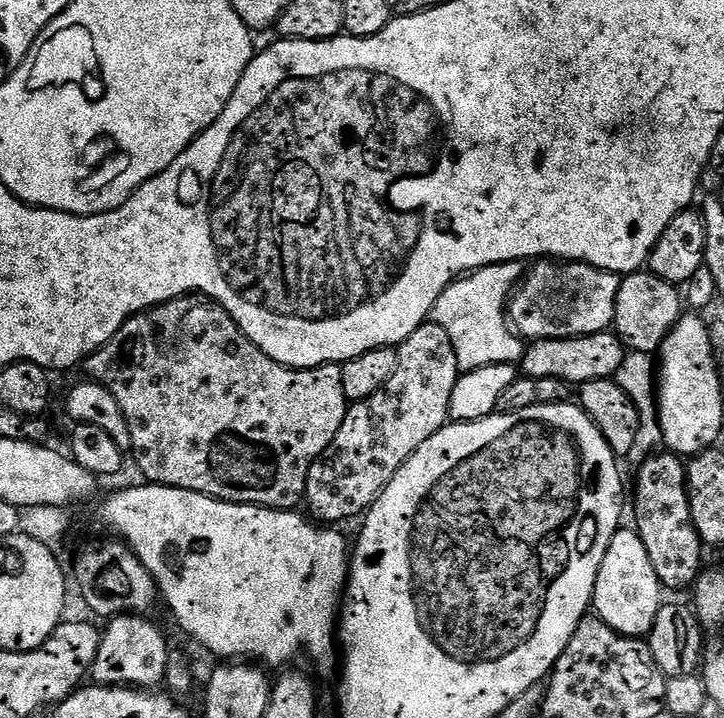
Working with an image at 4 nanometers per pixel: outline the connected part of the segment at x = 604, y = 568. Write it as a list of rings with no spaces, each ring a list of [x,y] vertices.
[[[621,527],[614,534],[610,550],[606,550],[606,558],[602,558],[602,566],[598,570],[591,602],[595,615],[623,636],[647,637],[662,603],[660,592],[662,585],[658,574],[654,574],[646,546],[642,546],[642,538],[631,527]]]

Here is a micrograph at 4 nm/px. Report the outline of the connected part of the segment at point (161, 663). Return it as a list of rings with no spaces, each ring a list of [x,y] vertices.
[[[129,614],[126,616],[114,616],[107,621],[108,629],[106,627],[103,629],[100,645],[98,646],[98,654],[92,663],[90,680],[93,685],[152,690],[165,683],[170,663],[170,651],[168,652],[168,644],[164,641],[163,630],[154,621],[148,619],[152,618],[144,614]]]

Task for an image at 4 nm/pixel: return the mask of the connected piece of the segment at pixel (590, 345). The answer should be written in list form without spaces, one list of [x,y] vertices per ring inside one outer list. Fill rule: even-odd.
[[[612,330],[561,340],[538,340],[525,347],[522,372],[537,382],[565,380],[568,384],[579,386],[595,380],[613,379],[622,366],[625,355],[626,347],[623,341]]]

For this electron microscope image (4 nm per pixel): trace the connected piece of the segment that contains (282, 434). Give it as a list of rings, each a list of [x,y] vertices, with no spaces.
[[[177,298],[161,304],[147,314],[131,316],[125,324],[106,342],[98,352],[93,352],[84,361],[83,371],[91,379],[104,384],[118,398],[118,406],[126,414],[127,425],[130,427],[132,454],[143,476],[149,483],[166,485],[168,487],[187,488],[200,492],[204,496],[212,496],[215,500],[224,500],[228,504],[258,504],[262,508],[278,508],[292,510],[296,503],[305,499],[304,491],[310,474],[310,466],[334,442],[334,434],[342,427],[350,407],[346,398],[346,390],[342,390],[342,367],[339,364],[323,364],[317,368],[287,368],[279,364],[270,354],[263,352],[236,325],[234,318],[224,307],[215,302],[199,304],[196,298]]]

